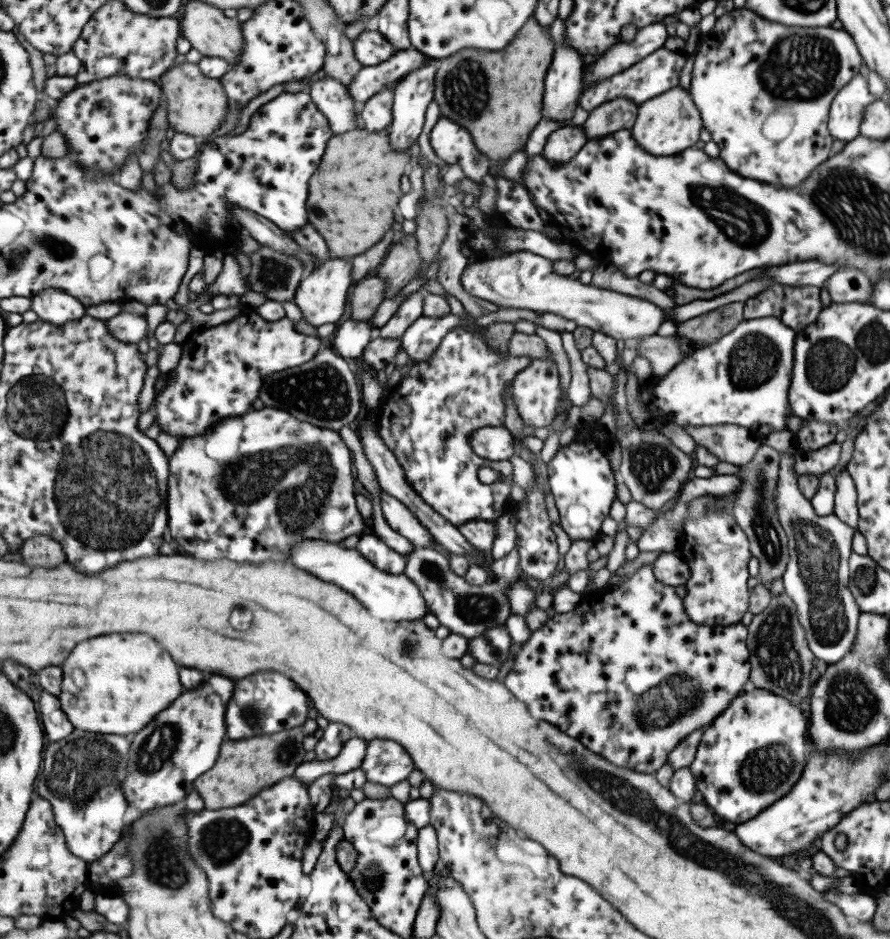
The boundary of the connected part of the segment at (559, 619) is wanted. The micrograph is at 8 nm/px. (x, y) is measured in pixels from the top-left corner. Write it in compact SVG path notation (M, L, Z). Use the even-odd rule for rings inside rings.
M643 565L631 576L627 577L620 587L605 590L596 589L590 594L583 595L579 604L566 613L554 613L531 635L531 640L523 647L518 648L514 665L504 678L509 690L516 697L528 705L531 714L542 721L552 723L571 738L577 739L583 747L588 747L592 754L601 756L614 766L636 771L637 773L655 774L656 771L667 762L667 754L678 742L681 742L694 730L704 728L723 712L723 709L742 692L749 683L750 664L746 647L746 626L738 622L729 626L705 626L691 622L685 614L682 598L675 595L674 587L661 584L655 580L652 568Z

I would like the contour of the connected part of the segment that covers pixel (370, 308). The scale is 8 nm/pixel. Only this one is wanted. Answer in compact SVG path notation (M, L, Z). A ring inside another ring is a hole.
M375 275L371 278L363 279L354 288L350 300L351 315L347 319L355 321L369 321L379 310L379 306L385 302L385 280Z

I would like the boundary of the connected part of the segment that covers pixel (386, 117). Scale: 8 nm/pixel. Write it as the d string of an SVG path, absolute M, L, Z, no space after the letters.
M383 89L372 96L361 108L362 127L371 132L391 126L394 116L394 89Z

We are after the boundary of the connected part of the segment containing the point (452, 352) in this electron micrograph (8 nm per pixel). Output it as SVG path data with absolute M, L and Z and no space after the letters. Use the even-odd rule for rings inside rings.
M458 326L447 334L432 358L412 364L412 368L399 386L383 397L377 410L378 433L402 464L411 486L414 486L419 496L422 496L429 506L432 506L457 528L471 521L493 522L495 518L518 508L517 502L509 501L511 486L513 486L511 477L513 466L508 462L489 463L489 460L473 450L470 436L478 428L503 427L505 424L505 402L503 401L505 386L510 384L508 389L512 398L511 388L514 378L525 370L531 361L532 358L527 356L503 358L498 350L492 350L486 341L471 333L471 330ZM488 465L498 473L498 477L495 482L484 484L479 480L479 468Z

